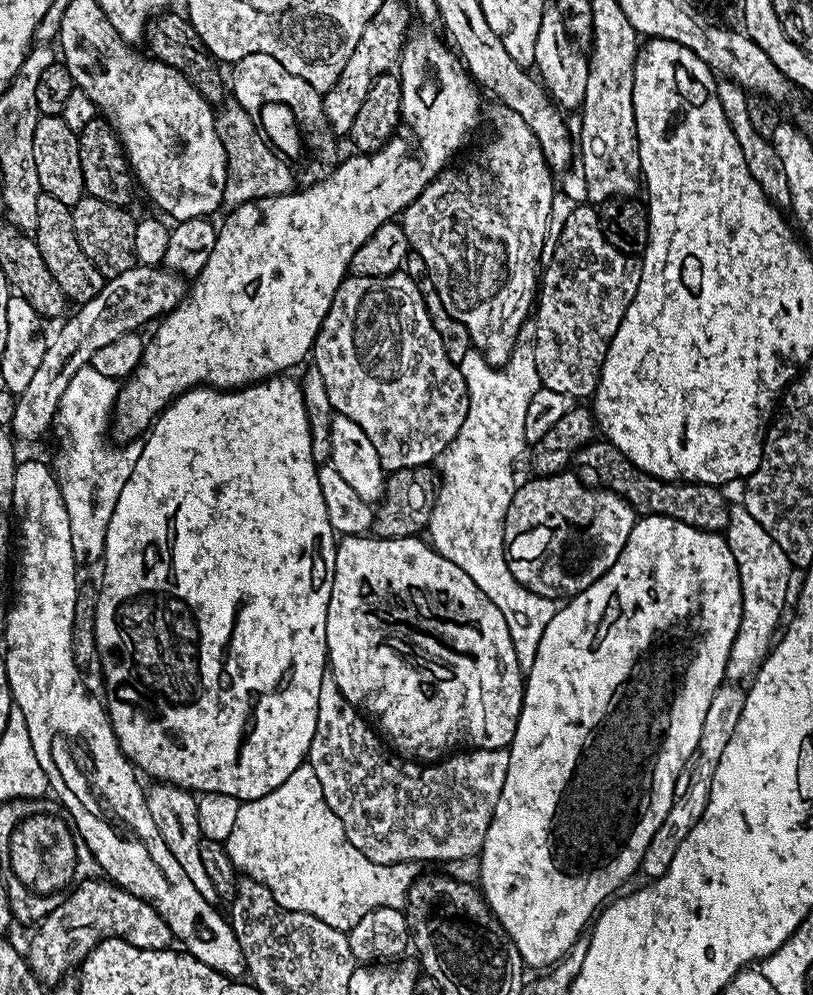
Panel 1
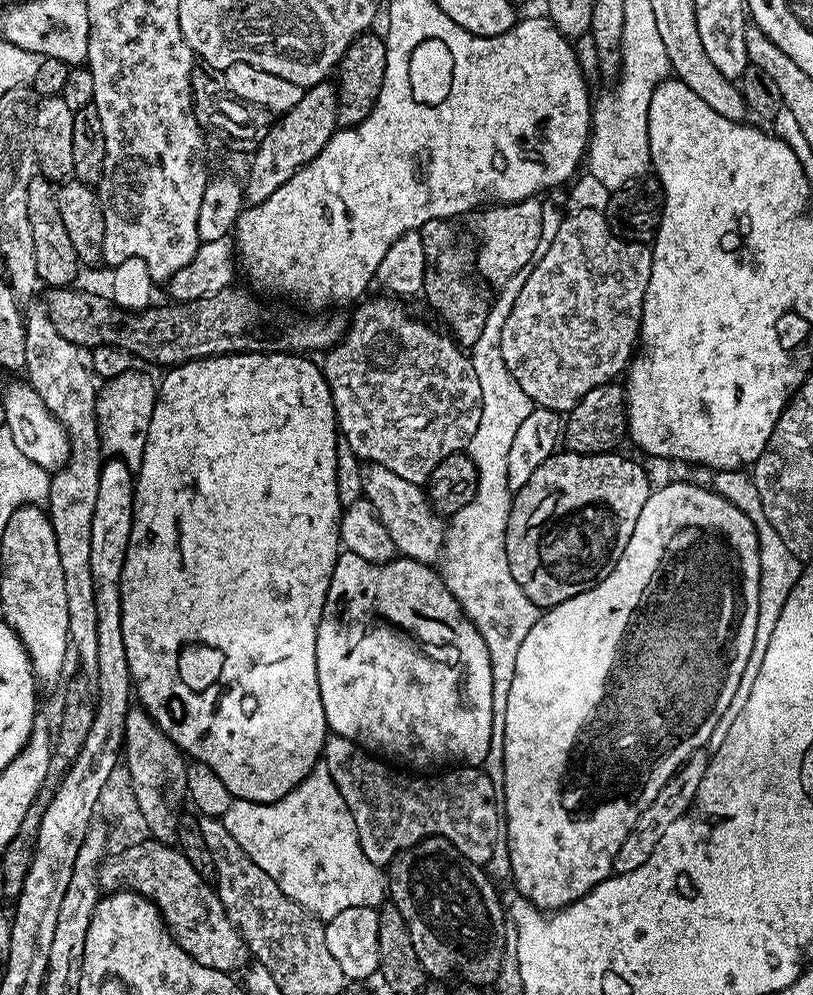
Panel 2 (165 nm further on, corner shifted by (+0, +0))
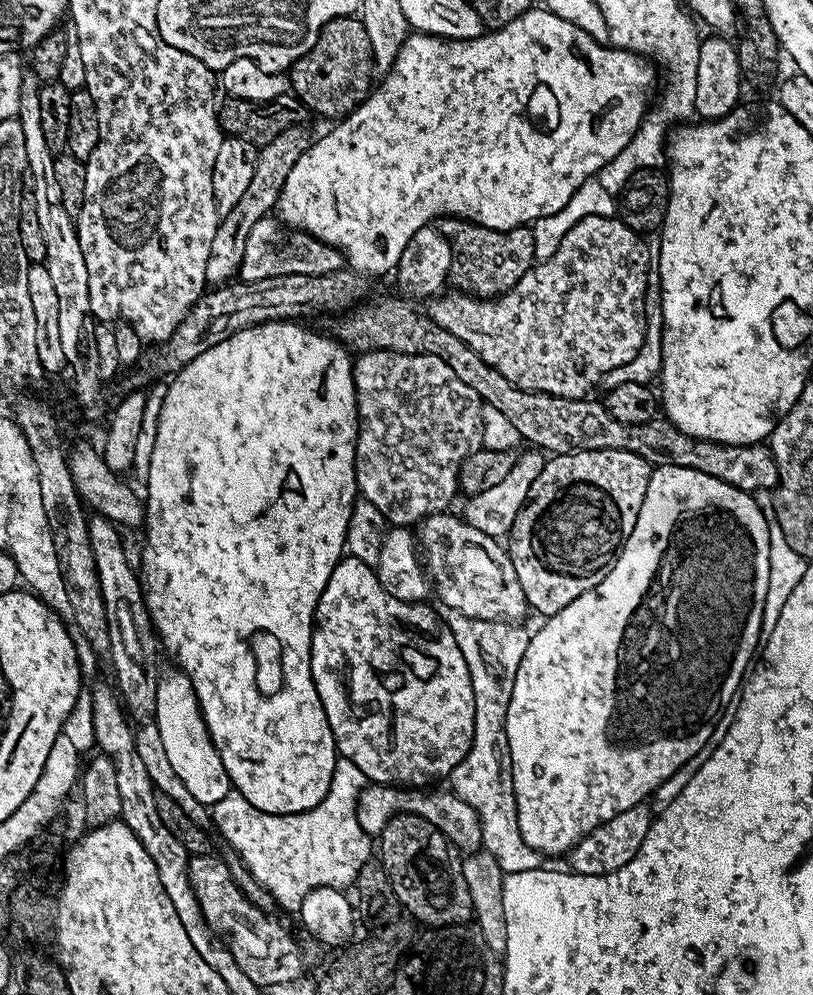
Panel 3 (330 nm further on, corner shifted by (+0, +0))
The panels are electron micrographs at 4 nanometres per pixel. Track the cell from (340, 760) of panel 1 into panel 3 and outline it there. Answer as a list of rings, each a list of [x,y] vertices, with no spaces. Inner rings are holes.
[[[369,783],[360,791],[356,813],[358,826],[362,826],[362,830],[369,838],[379,837],[380,831],[386,826],[386,822],[390,822],[390,818],[405,815],[421,816],[439,832],[445,832],[461,853],[471,854],[483,845],[482,826],[478,814],[452,790],[424,793],[424,790],[409,790],[404,786]]]

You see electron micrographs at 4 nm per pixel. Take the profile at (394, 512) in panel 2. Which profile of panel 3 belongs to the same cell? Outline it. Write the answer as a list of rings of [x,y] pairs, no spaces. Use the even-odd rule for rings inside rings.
[[[436,512],[418,525],[418,551],[434,585],[434,592],[453,613],[475,620],[523,621],[530,609],[514,574],[514,562],[497,537],[474,530],[459,515]]]

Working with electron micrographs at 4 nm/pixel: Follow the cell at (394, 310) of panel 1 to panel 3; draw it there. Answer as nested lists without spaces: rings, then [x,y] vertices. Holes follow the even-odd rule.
[[[381,348],[377,352],[361,352],[355,357],[352,366],[352,377],[356,387],[356,409],[360,419],[360,429],[356,435],[356,486],[359,495],[365,500],[374,502],[378,510],[382,510],[385,521],[392,526],[416,526],[421,520],[433,516],[436,512],[443,512],[455,496],[458,496],[458,474],[460,463],[470,453],[481,447],[484,423],[482,422],[482,401],[474,389],[466,386],[442,358],[430,354],[402,354],[401,352],[387,352]]]

